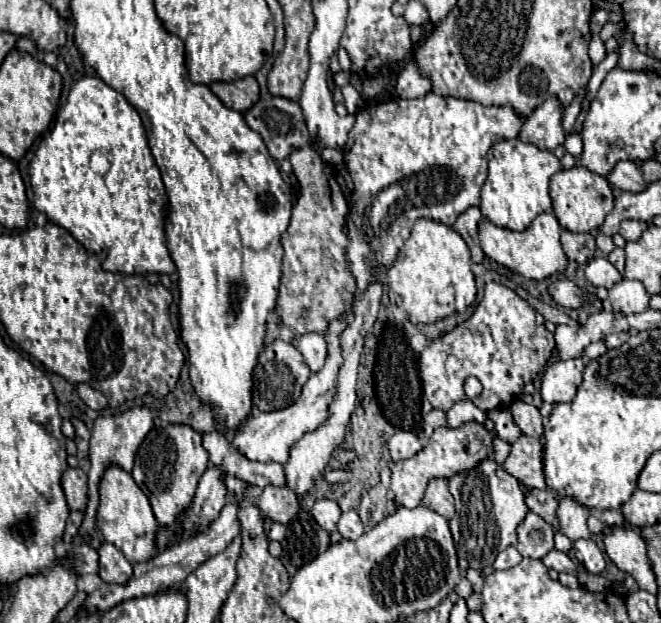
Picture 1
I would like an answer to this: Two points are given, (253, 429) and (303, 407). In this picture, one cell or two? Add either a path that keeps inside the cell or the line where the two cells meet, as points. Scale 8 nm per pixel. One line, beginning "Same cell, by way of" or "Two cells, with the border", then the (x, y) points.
Same cell, by way of (279, 415)

